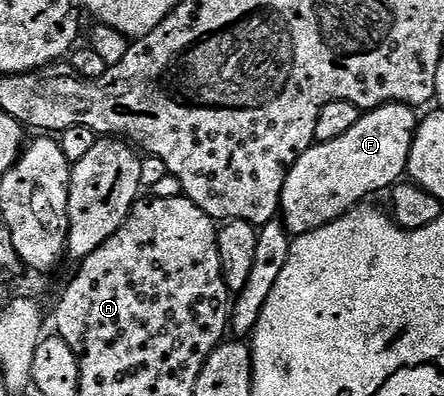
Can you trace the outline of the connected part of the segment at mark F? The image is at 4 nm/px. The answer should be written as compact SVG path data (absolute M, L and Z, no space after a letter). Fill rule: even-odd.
M381 105L378 109L367 110L346 131L346 135L338 135L338 139L330 139L313 143L306 152L294 163L294 167L286 175L286 183L282 187L280 196L280 213L282 224L293 238L304 233L313 233L318 227L326 227L343 213L357 208L361 203L369 200L371 193L380 193L391 190L397 181L405 176L408 168L408 156L412 140L416 137L418 124L417 110L411 105Z

